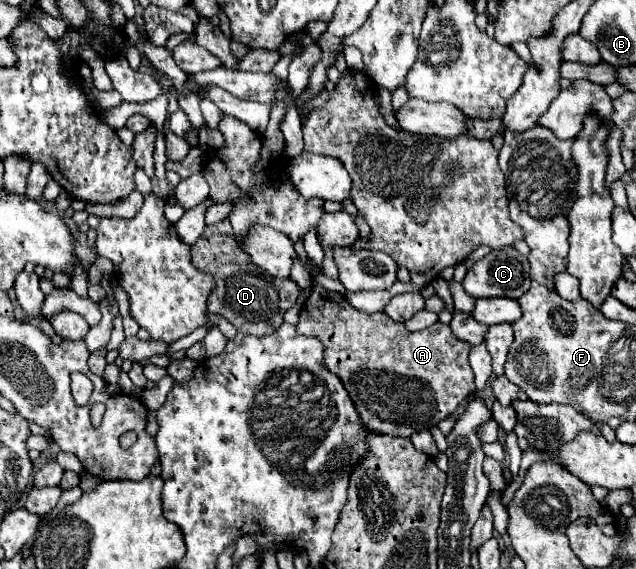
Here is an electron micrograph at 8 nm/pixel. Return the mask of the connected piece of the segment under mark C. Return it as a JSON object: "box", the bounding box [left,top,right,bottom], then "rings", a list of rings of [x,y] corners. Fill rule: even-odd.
{"box":[462,247,530,299],"rings":[[[504,247],[500,251],[492,251],[480,261],[472,265],[472,271],[468,269],[462,287],[468,295],[480,299],[480,297],[506,297],[506,299],[520,299],[530,287],[530,265],[528,259],[520,253],[516,253],[512,247]]]}

